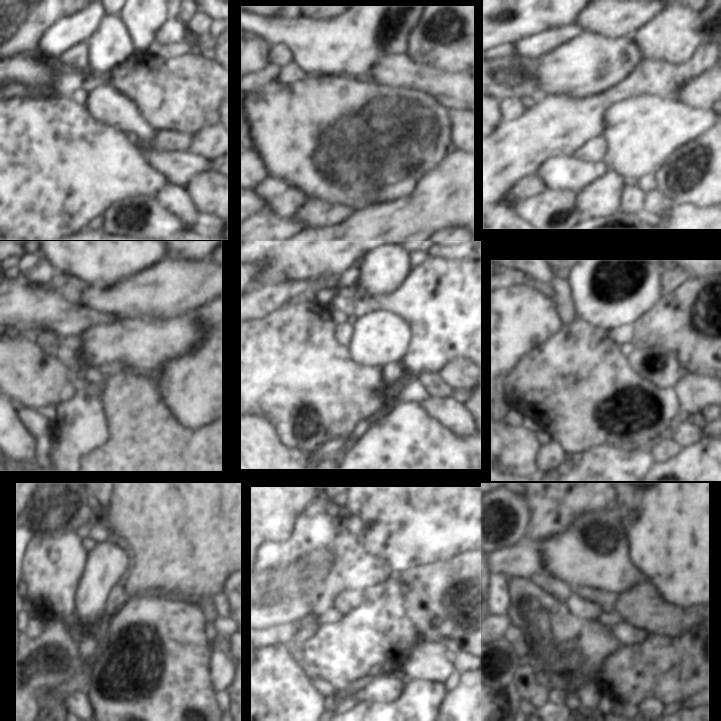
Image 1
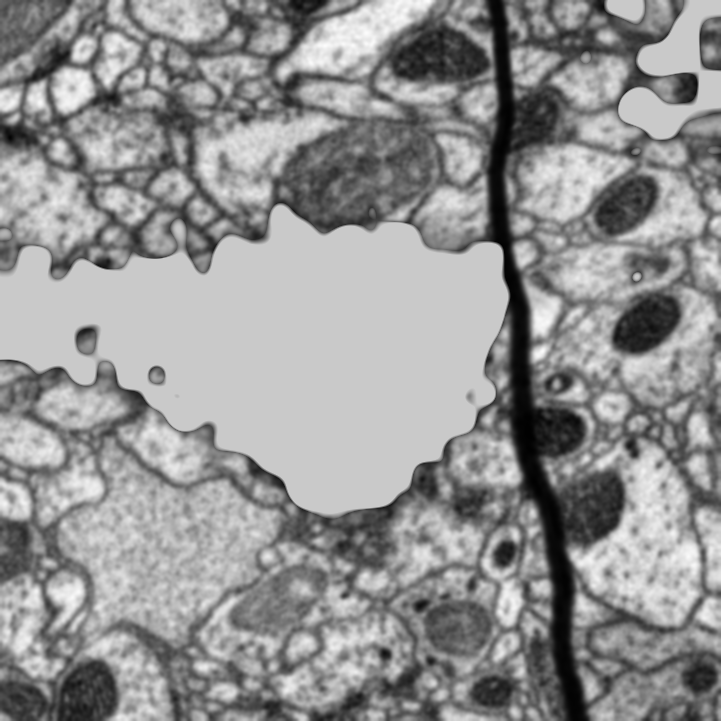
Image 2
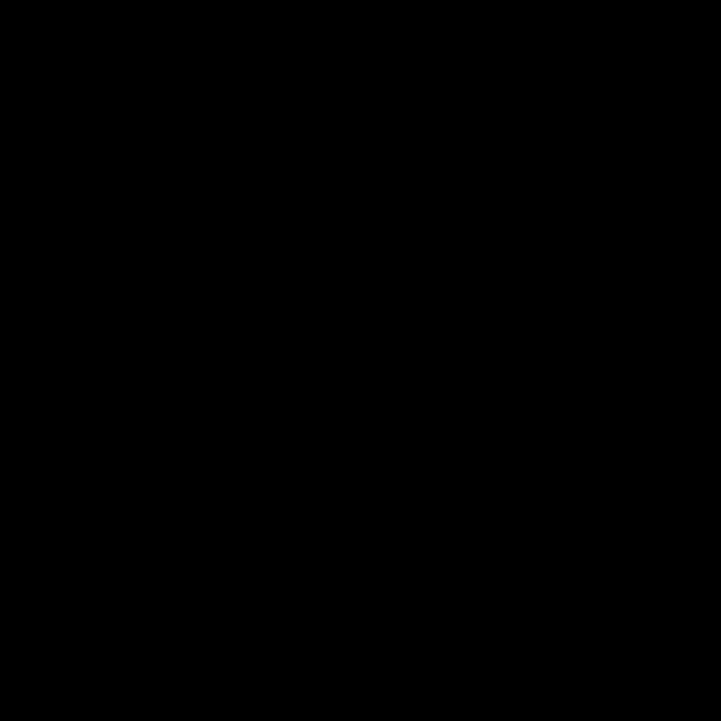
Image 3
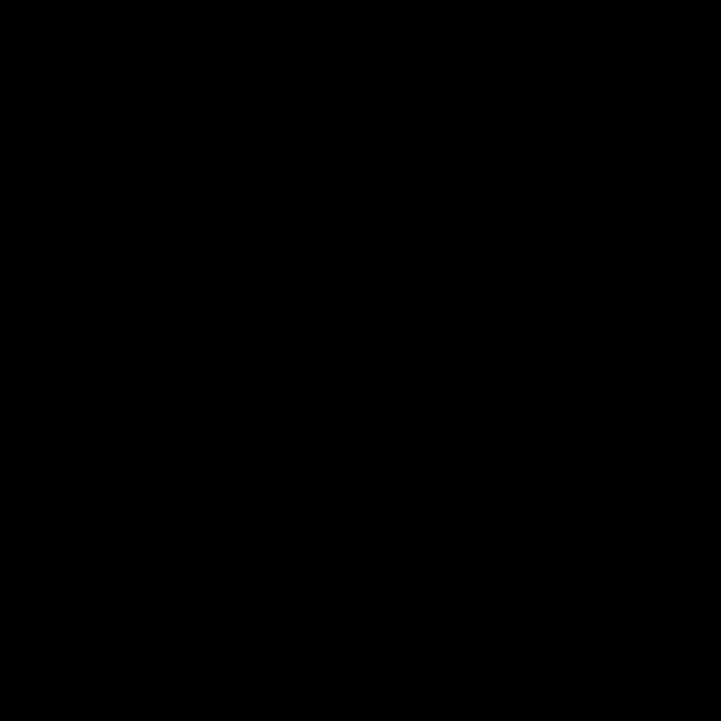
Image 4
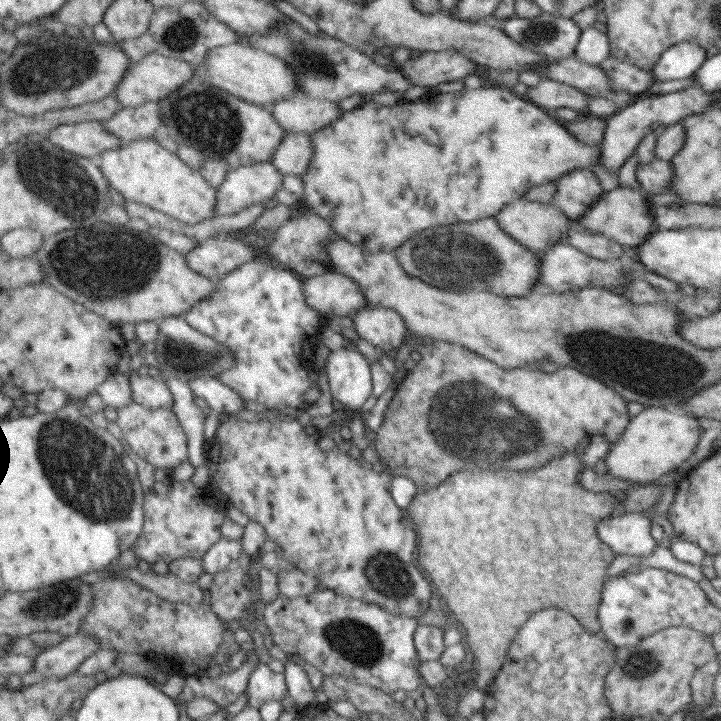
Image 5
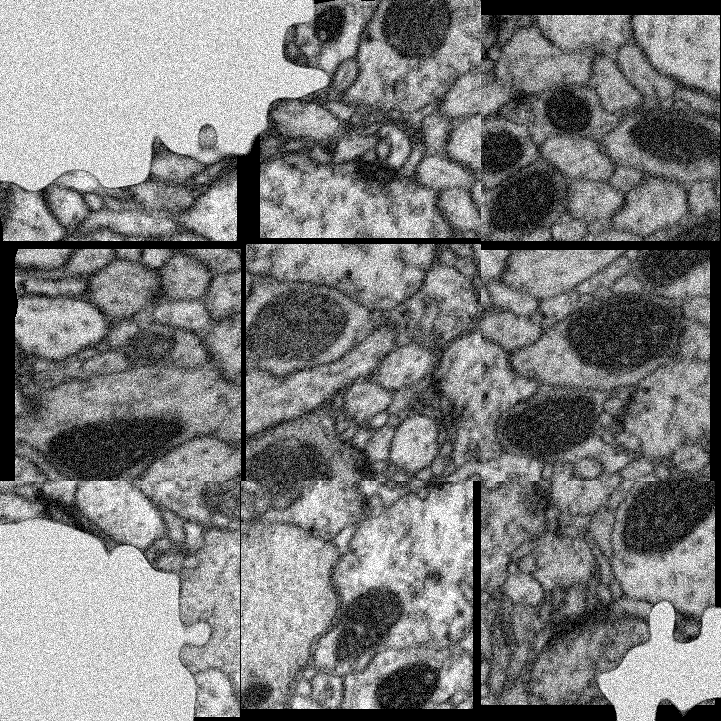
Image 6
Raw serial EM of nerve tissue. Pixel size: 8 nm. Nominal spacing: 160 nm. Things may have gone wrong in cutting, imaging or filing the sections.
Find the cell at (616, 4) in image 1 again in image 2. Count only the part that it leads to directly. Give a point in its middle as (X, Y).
(527, 65)

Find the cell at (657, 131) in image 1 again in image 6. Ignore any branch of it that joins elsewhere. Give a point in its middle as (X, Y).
(552, 268)

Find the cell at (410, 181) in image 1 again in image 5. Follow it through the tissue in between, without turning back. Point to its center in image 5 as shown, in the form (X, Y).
(378, 175)

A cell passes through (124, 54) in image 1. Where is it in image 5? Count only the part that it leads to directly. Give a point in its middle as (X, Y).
(681, 61)

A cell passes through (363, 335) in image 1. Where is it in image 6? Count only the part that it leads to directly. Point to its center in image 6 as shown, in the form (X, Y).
(416, 446)

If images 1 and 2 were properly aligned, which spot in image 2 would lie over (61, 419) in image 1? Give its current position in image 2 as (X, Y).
(51, 468)

